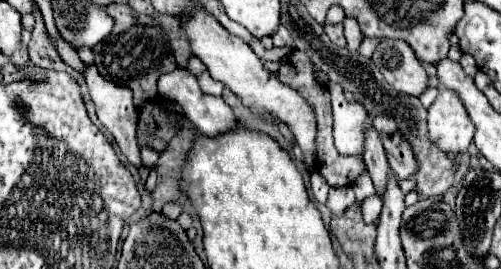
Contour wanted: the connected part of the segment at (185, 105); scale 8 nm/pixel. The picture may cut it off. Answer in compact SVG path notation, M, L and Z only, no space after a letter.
M174 70L170 74L164 74L158 82L158 90L160 94L164 96L170 96L170 98L176 98L186 114L188 120L192 120L196 124L196 128L200 130L200 134L204 134L206 138L216 138L224 132L232 132L236 128L236 116L232 112L232 108L222 100L222 98L216 98L216 96L206 96L202 94L198 82L196 82L196 76L190 74L190 72L184 72L184 70Z

